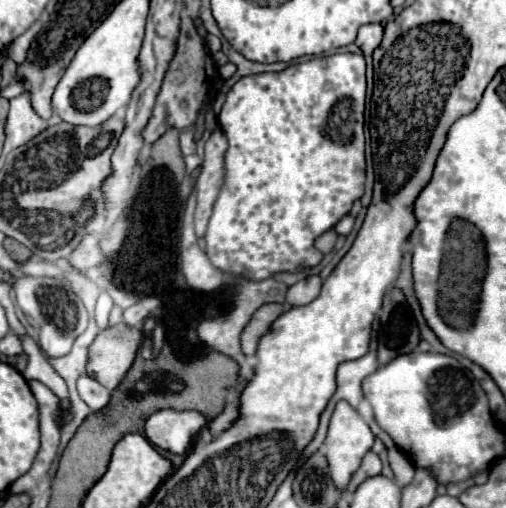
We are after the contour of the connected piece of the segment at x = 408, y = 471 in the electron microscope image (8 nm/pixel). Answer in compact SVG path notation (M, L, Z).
M391 448L389 450L389 466L395 474L395 482L401 486L407 486L413 480L415 474L415 466L409 462L409 458L399 450L399 448Z

